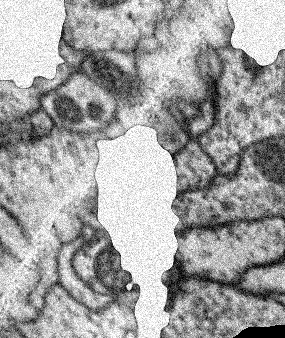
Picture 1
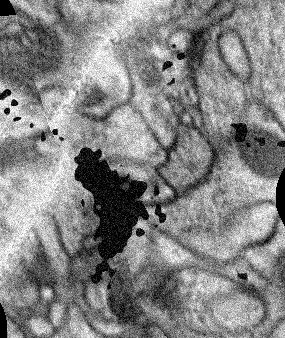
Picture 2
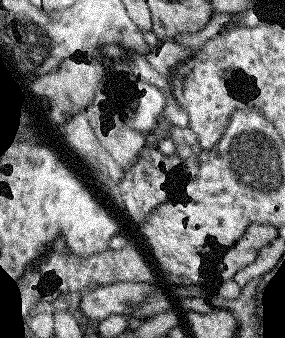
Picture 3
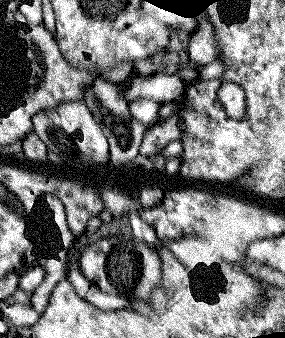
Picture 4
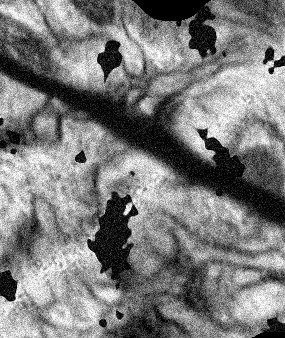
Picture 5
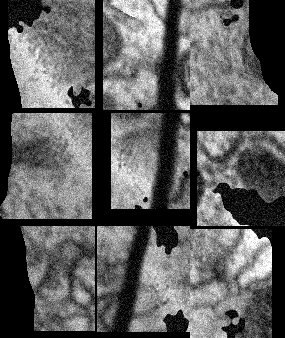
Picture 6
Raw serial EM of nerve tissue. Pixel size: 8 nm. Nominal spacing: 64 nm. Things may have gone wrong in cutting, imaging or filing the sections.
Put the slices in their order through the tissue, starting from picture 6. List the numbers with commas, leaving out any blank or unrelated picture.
6, 3, 5, 2, 4, 1

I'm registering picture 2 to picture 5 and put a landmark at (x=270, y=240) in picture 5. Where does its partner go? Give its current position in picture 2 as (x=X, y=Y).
(x=239, y=248)

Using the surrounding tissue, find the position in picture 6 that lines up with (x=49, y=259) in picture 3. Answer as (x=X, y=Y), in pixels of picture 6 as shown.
(x=78, y=262)

